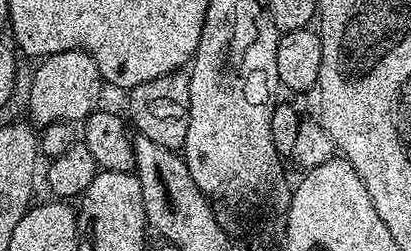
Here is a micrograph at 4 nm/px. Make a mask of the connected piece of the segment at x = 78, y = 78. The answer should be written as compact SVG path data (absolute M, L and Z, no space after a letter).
M84 49L61 51L57 55L42 58L34 66L27 113L30 120L39 127L62 121L81 123L90 113L100 108L102 101L99 100L103 97L103 89L105 90L103 76L101 71L97 71L97 63L90 53Z

